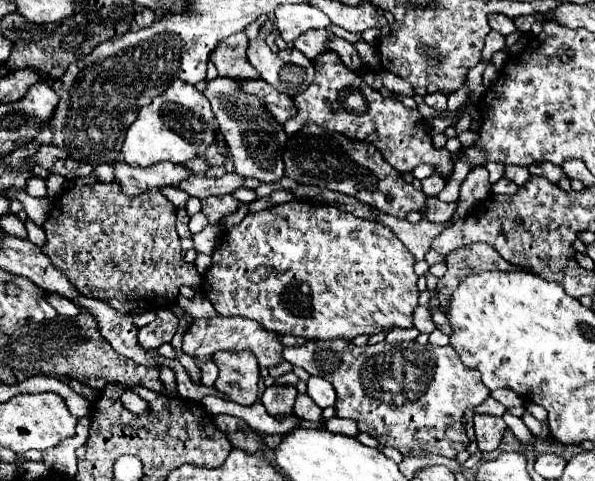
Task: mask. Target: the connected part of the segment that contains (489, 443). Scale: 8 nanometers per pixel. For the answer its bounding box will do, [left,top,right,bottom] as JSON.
[473,413,507,451]

